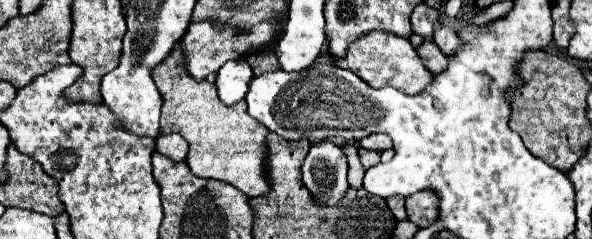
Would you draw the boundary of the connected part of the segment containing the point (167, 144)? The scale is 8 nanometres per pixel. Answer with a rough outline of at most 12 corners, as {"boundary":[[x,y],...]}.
{"boundary":[[161,134],[157,152],[183,162],[189,148],[179,134]]}

